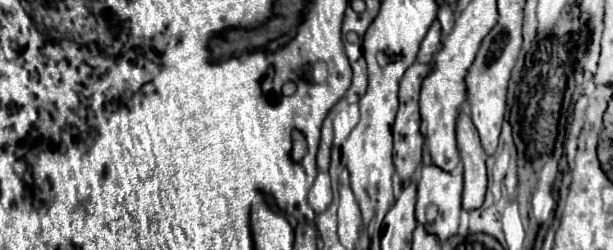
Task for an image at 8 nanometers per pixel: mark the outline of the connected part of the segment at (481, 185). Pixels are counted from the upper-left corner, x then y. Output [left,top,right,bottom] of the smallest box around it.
[457,110,487,210]

